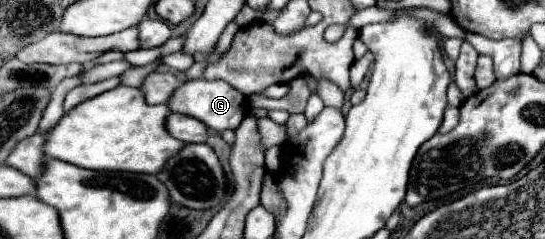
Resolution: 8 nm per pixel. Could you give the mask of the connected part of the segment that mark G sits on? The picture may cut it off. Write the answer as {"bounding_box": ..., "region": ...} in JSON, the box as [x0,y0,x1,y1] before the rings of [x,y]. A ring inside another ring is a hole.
{"bounding_box":[168,79,248,133],"region":[[[206,79],[188,81],[174,93],[174,99],[170,99],[168,105],[174,113],[190,115],[190,117],[206,123],[210,129],[214,129],[218,133],[222,133],[226,129],[236,129],[242,123],[242,119],[248,115],[246,97],[240,91],[236,91],[232,85],[228,85],[226,81],[206,81]]]}

